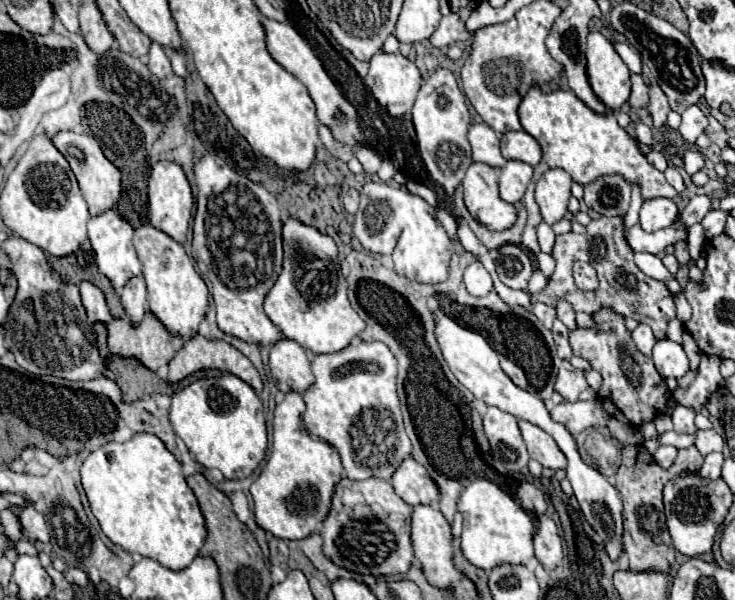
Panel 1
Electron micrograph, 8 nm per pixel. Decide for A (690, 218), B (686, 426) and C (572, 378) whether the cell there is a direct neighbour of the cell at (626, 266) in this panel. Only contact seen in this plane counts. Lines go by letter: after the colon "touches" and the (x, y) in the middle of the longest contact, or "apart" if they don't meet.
A: apart
B: apart
C: apart

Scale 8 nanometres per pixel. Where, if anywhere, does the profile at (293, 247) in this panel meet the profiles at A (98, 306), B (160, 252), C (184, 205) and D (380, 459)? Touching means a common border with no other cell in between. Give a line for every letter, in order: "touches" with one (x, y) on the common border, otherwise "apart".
A: apart
B: apart
C: apart
D: touches (335, 351)

